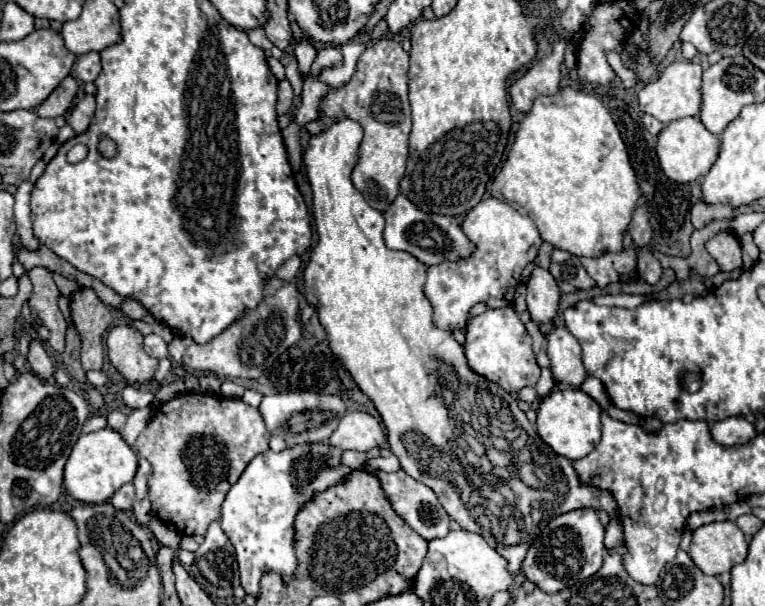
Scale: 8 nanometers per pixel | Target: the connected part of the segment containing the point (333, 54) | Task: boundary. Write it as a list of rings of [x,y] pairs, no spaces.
[[[324,47],[324,49],[318,53],[316,61],[312,63],[310,73],[312,73],[312,75],[316,75],[316,73],[318,73],[318,69],[322,69],[322,67],[330,67],[330,65],[340,63],[340,61],[342,61],[342,53],[340,53],[340,49],[334,49],[334,47]]]

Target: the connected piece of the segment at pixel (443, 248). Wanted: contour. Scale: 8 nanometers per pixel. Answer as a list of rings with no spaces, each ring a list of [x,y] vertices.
[[[398,195],[394,199],[394,203],[384,213],[384,217],[386,217],[384,239],[386,239],[388,249],[406,251],[414,255],[426,267],[438,265],[440,261],[458,261],[472,255],[472,241],[468,241],[456,217],[424,213],[422,209],[416,209],[416,205],[412,205],[412,201],[408,201],[408,197],[404,195]]]

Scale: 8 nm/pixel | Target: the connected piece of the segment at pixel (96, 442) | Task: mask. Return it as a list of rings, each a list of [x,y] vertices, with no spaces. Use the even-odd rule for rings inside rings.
[[[106,427],[94,433],[86,433],[76,441],[64,469],[64,487],[74,499],[84,503],[104,503],[112,497],[112,493],[116,493],[116,489],[134,479],[136,469],[138,453],[124,441],[120,431]]]

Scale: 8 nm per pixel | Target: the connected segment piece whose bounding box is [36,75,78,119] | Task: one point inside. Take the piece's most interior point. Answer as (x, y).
(62, 97)

